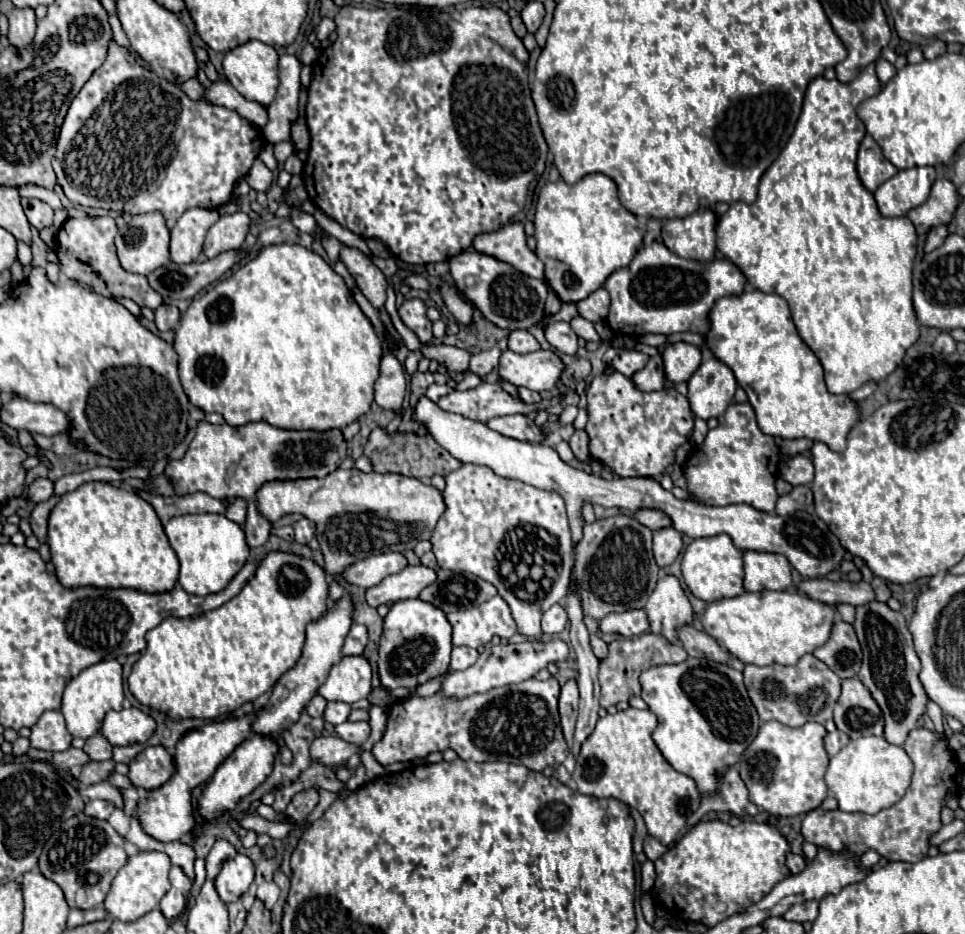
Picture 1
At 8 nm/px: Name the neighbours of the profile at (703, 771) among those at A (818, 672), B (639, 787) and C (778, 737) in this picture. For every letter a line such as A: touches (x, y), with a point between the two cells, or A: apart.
A: touches (749, 698)
B: touches (665, 758)
C: touches (748, 745)

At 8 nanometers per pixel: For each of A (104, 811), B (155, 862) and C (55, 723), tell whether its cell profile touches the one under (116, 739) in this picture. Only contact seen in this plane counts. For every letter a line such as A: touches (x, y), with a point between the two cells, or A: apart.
A: apart
B: apart
C: apart

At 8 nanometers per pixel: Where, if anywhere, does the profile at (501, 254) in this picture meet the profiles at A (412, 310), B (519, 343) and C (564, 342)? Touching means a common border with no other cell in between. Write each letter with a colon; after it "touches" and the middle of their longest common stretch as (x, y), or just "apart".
A: apart
B: apart
C: apart

